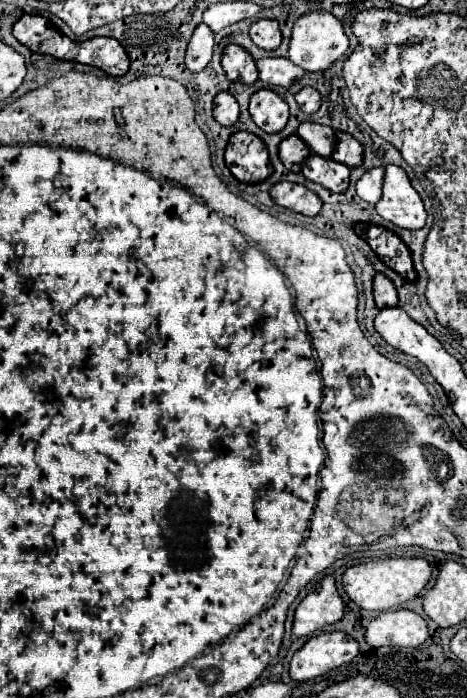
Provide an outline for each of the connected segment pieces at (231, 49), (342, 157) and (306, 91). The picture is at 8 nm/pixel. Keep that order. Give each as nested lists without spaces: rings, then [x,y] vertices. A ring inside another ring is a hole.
[[[237,44],[225,46],[221,64],[223,64],[223,70],[227,72],[227,78],[233,82],[253,84],[257,80],[257,66],[253,56]]]
[[[335,132],[335,134],[337,134],[337,142],[335,142],[335,150],[333,150],[331,158],[349,168],[361,166],[363,164],[363,146],[359,144],[359,140],[349,136],[347,132]]]
[[[303,88],[295,94],[295,100],[299,104],[299,108],[305,112],[305,114],[313,114],[319,110],[321,106],[321,96],[315,88]]]

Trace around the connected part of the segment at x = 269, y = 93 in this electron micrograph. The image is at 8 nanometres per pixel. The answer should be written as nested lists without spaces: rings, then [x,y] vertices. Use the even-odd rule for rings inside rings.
[[[257,90],[249,102],[249,114],[253,122],[265,132],[279,132],[285,128],[289,120],[287,102],[277,96],[273,90]]]

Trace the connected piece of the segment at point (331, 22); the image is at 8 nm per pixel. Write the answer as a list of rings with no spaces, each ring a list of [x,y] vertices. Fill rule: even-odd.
[[[315,10],[295,20],[289,42],[289,60],[307,72],[321,72],[329,68],[339,56],[343,56],[347,48],[349,48],[349,38],[343,32],[343,24],[331,12]]]

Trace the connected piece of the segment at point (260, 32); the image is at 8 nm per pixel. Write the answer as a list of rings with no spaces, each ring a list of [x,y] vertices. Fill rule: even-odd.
[[[257,20],[249,30],[251,40],[265,50],[275,50],[281,44],[281,30],[275,20]]]

